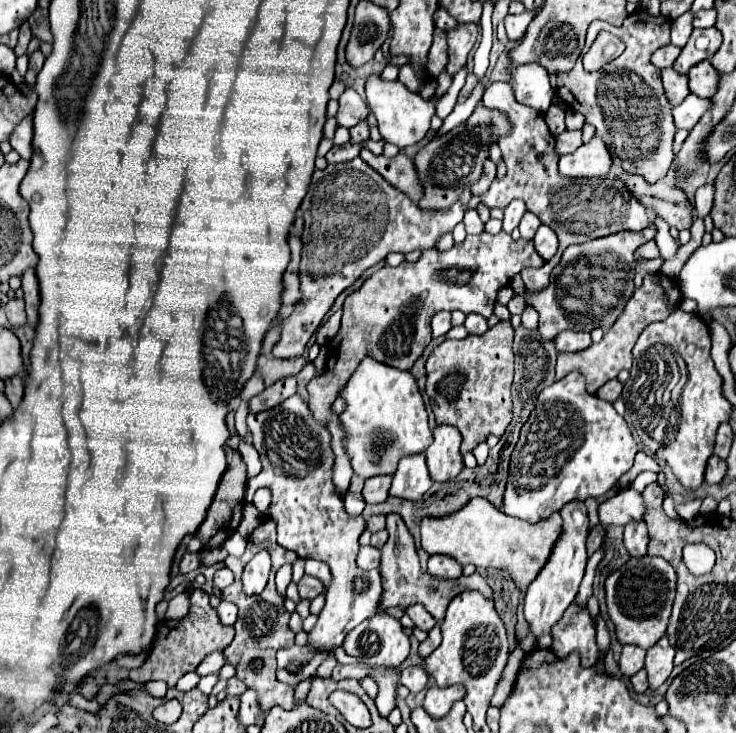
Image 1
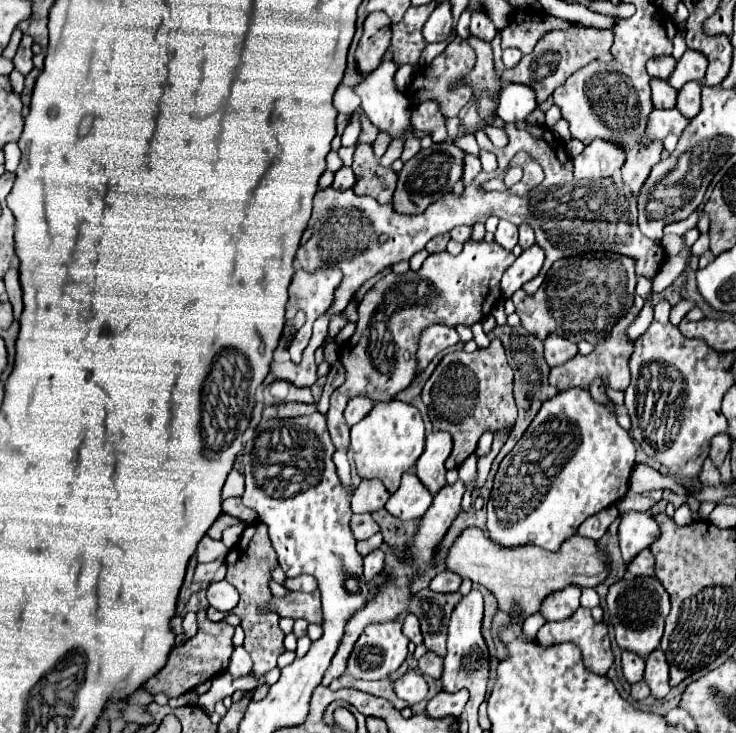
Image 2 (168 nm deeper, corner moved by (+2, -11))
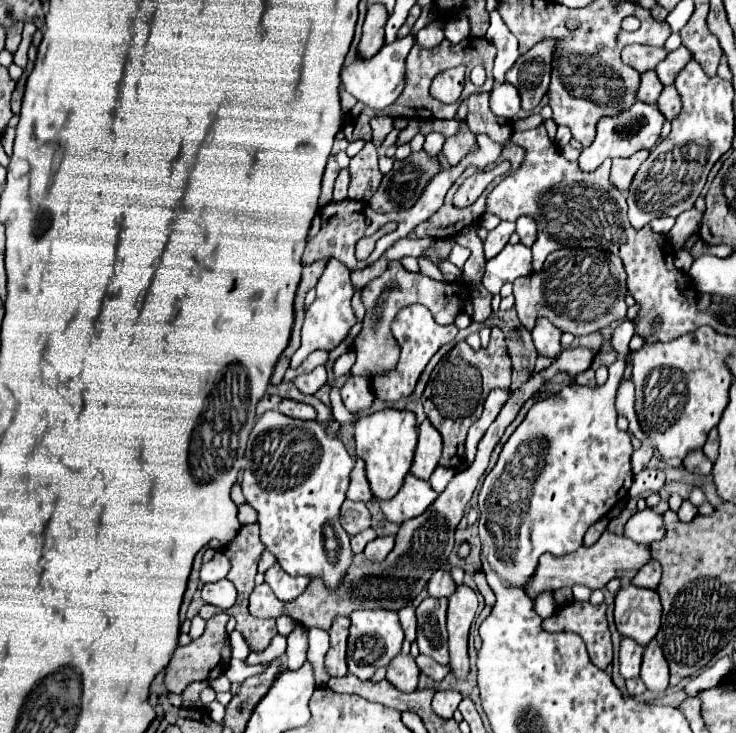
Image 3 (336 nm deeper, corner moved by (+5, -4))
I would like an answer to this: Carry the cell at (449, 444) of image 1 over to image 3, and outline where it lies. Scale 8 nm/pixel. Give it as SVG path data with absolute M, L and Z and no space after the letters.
M425 420L419 426L419 442L417 442L411 474L421 480L429 480L431 472L439 464L439 458L441 458L441 434L429 424L429 420Z

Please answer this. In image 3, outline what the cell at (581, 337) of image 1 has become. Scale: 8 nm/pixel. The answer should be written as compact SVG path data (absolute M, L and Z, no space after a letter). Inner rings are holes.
M537 318L533 330L531 330L531 336L533 336L533 344L537 348L539 354L543 356L549 356L549 358L555 358L559 352L561 352L561 330L555 328L547 318ZM555 350L555 352L553 352ZM559 350L559 352L557 352Z

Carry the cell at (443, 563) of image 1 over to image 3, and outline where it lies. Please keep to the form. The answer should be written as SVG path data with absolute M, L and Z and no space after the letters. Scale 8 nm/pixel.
M437 570L427 584L427 592L431 598L447 598L453 594L453 590L455 590L455 582L449 570Z

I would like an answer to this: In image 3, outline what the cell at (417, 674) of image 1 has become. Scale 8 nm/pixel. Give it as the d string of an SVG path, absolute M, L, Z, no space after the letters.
M399 654L395 660L391 660L387 668L387 680L395 688L399 688L401 692L413 692L417 688L417 678L419 678L419 668L413 656Z

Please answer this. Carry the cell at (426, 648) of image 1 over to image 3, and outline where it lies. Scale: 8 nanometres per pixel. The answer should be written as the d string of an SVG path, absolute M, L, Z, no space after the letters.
M417 656L417 666L419 666L419 670L421 670L425 676L433 678L435 682L441 682L441 680L451 672L449 666L441 666L441 664L437 664L433 658L429 658L429 656Z

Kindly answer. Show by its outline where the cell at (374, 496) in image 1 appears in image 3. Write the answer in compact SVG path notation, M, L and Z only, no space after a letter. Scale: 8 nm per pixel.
M357 458L355 468L349 474L347 498L349 500L361 500L361 502L369 502L373 498L373 494L369 492L369 482L365 480L365 464L361 458Z

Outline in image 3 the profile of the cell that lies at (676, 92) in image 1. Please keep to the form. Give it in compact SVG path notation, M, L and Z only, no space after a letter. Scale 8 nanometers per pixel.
M649 70L649 72L641 74L641 86L639 86L639 92L637 92L637 100L647 102L647 104L655 104L661 90L663 90L663 84L659 82L657 72Z

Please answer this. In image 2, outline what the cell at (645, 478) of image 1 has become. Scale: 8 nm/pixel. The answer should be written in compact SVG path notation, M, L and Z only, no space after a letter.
M626 493L618 503L618 511L624 513L624 511L650 511L650 507L654 505L654 499L650 499L648 495L644 493Z

